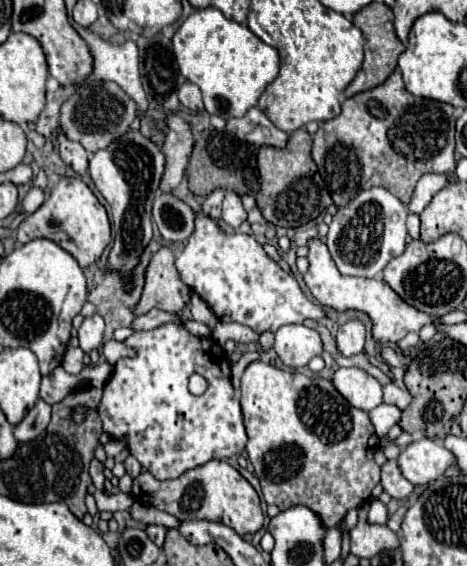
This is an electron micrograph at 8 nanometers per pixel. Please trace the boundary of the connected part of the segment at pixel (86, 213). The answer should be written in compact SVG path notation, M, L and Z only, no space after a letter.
M61 178L51 190L47 200L39 210L25 216L17 226L17 242L25 244L33 238L49 238L67 250L81 268L97 262L111 240L111 226L105 208L99 204L95 194L79 178Z

